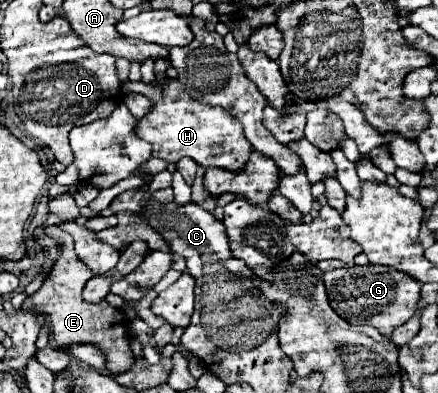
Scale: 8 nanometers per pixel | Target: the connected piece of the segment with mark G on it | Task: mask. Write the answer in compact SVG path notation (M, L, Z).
M353 265L345 269L331 269L323 273L323 283L327 289L329 305L341 319L351 325L371 325L387 337L415 313L421 289L419 281L413 281L405 273L381 265Z

